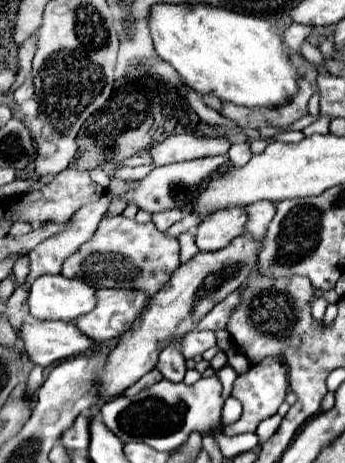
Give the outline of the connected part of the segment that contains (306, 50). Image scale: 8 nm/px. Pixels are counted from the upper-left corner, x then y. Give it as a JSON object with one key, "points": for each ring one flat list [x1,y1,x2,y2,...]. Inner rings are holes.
{"points":[[305,42,302,46,302,54,311,63,318,65,323,64,323,56,319,48,310,45,307,42]]}

